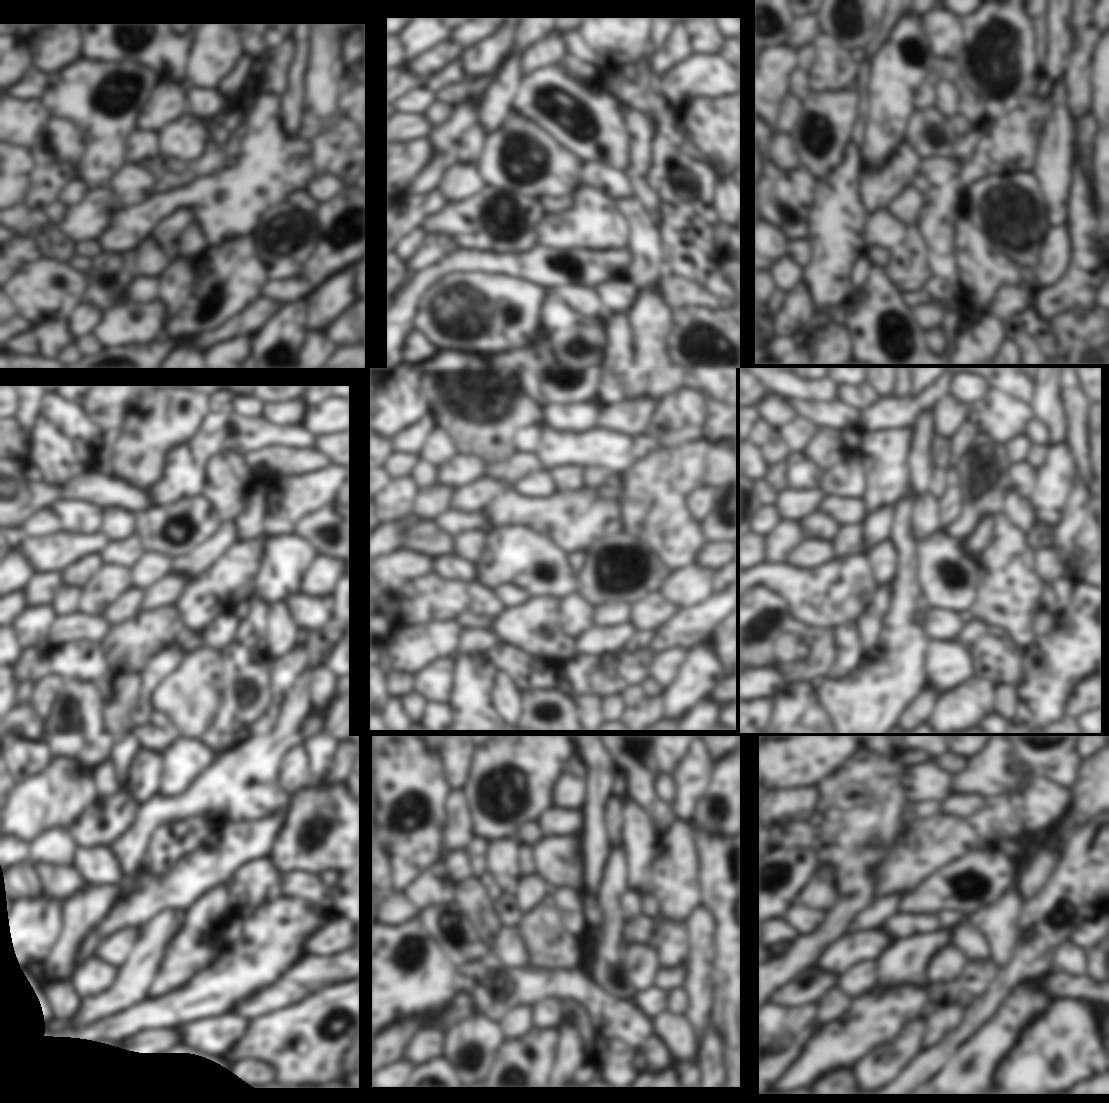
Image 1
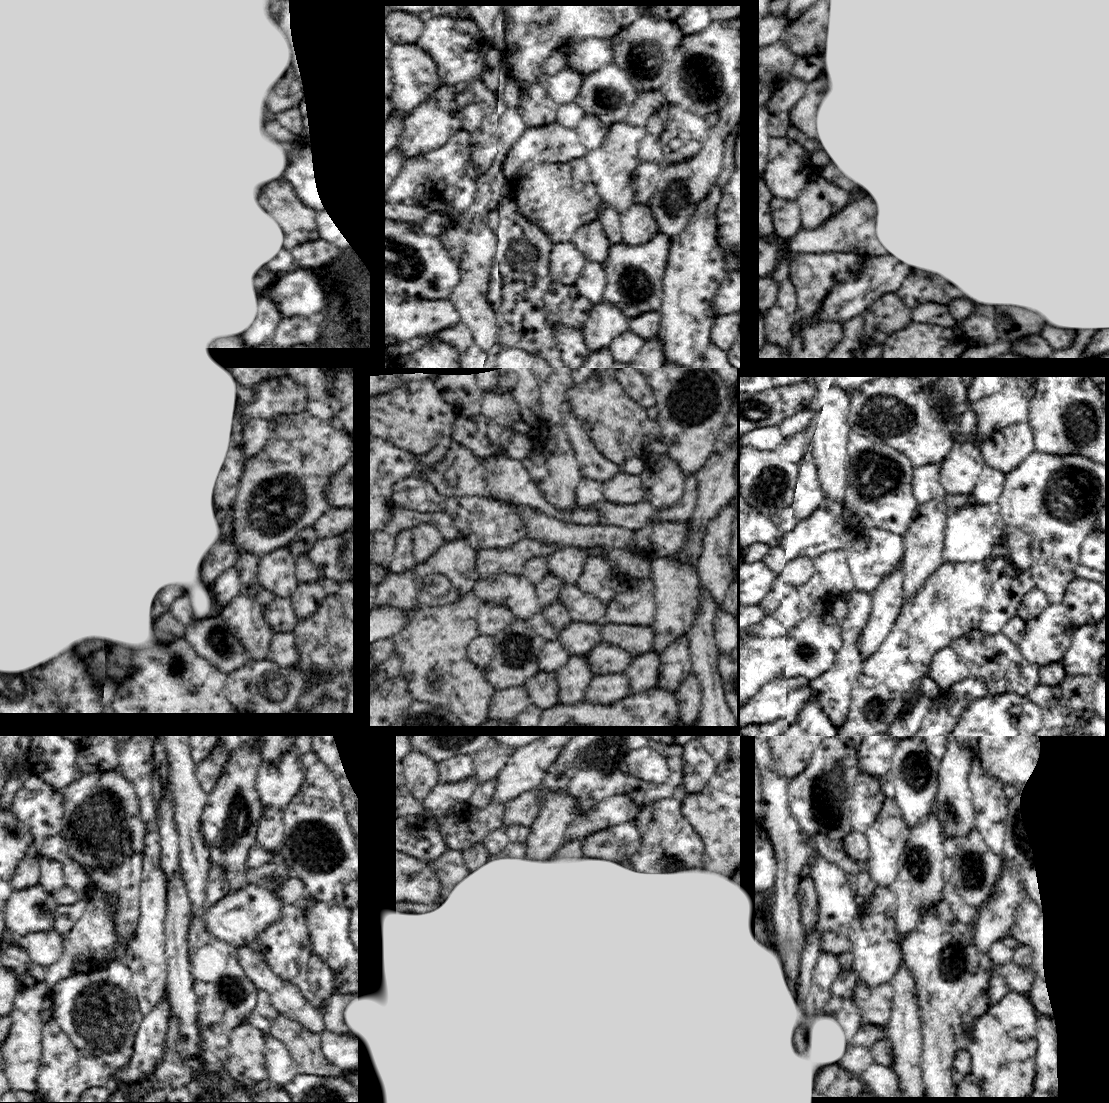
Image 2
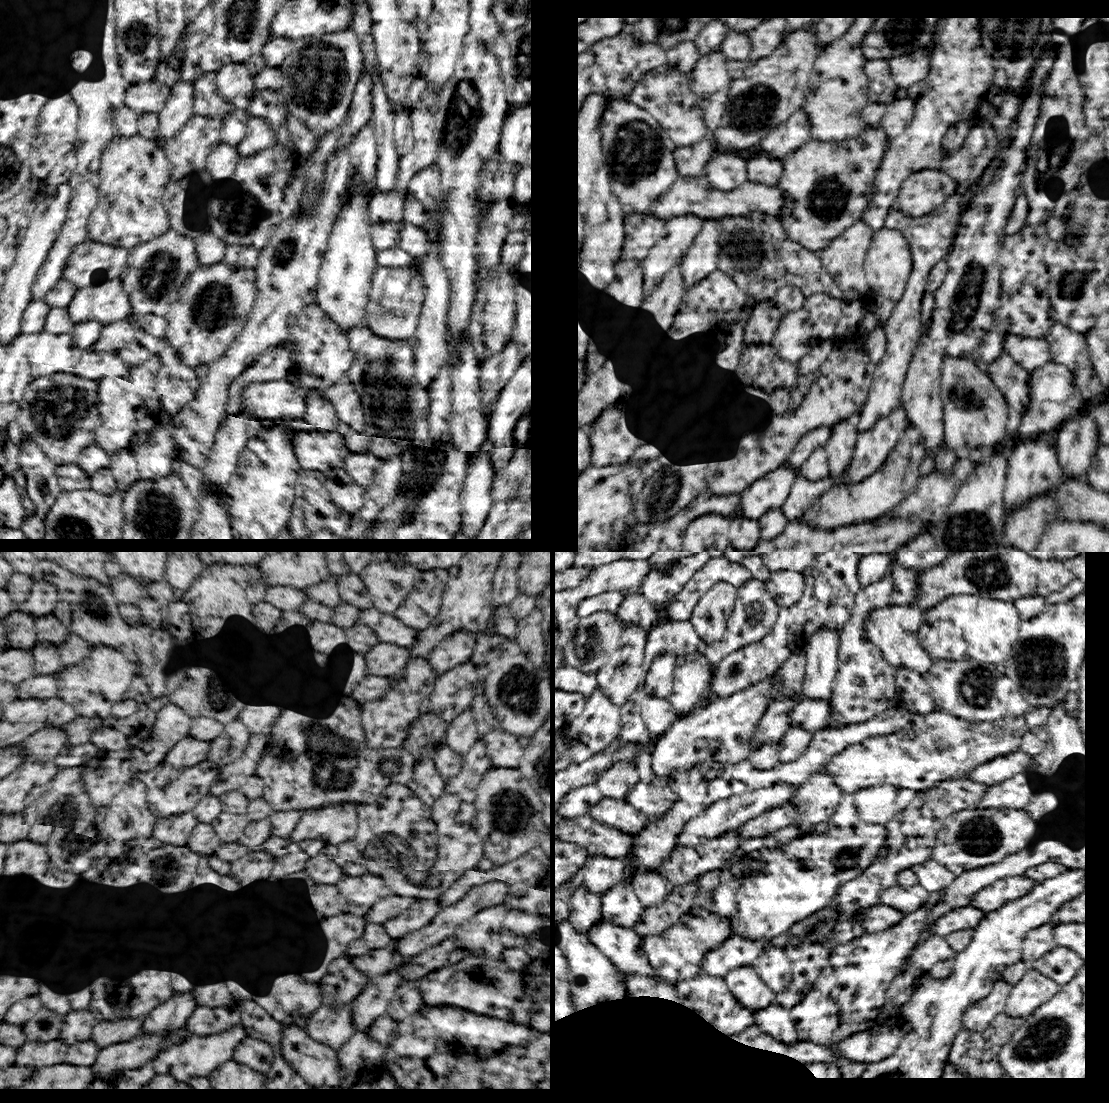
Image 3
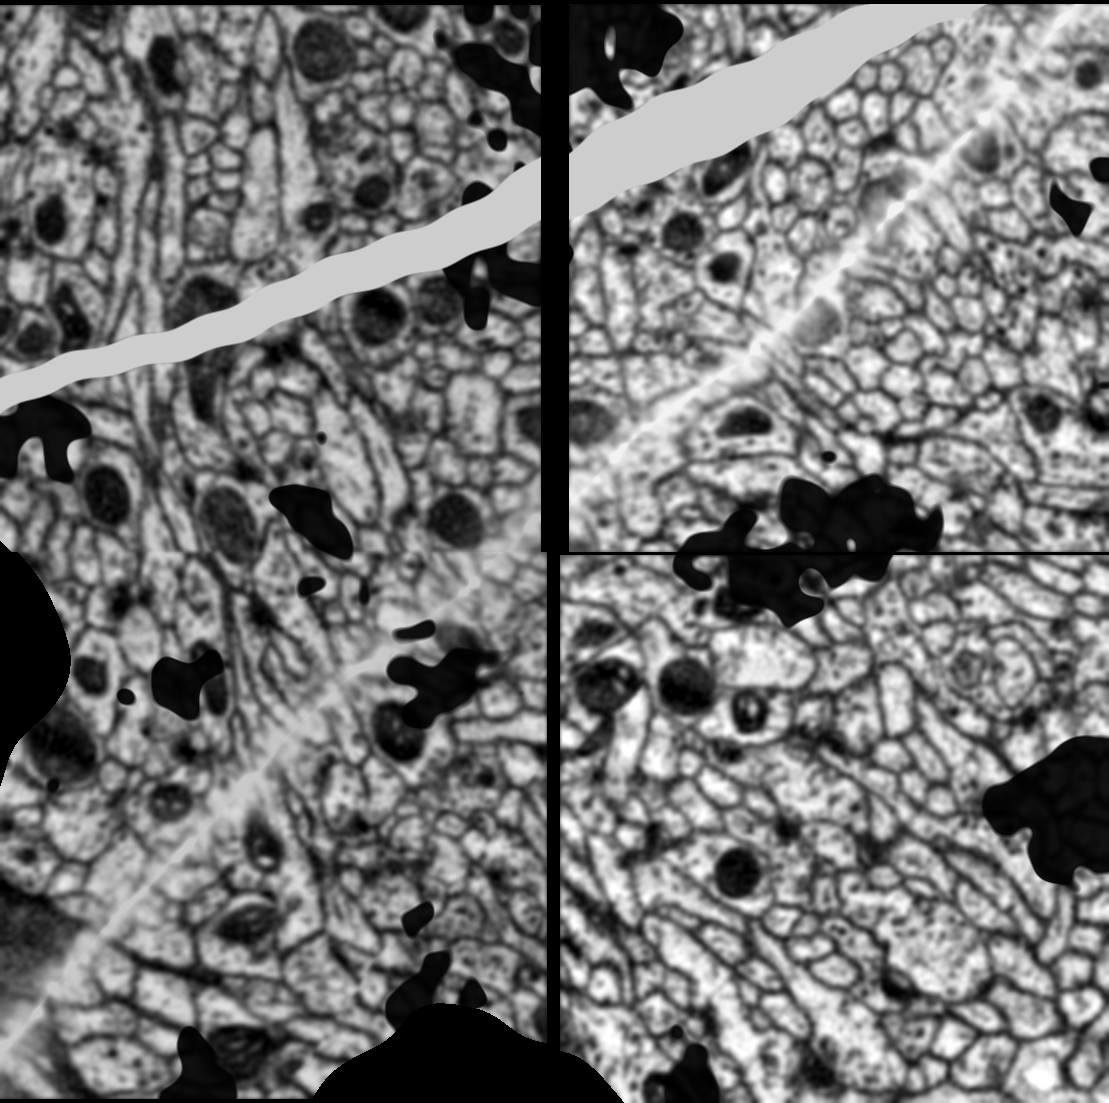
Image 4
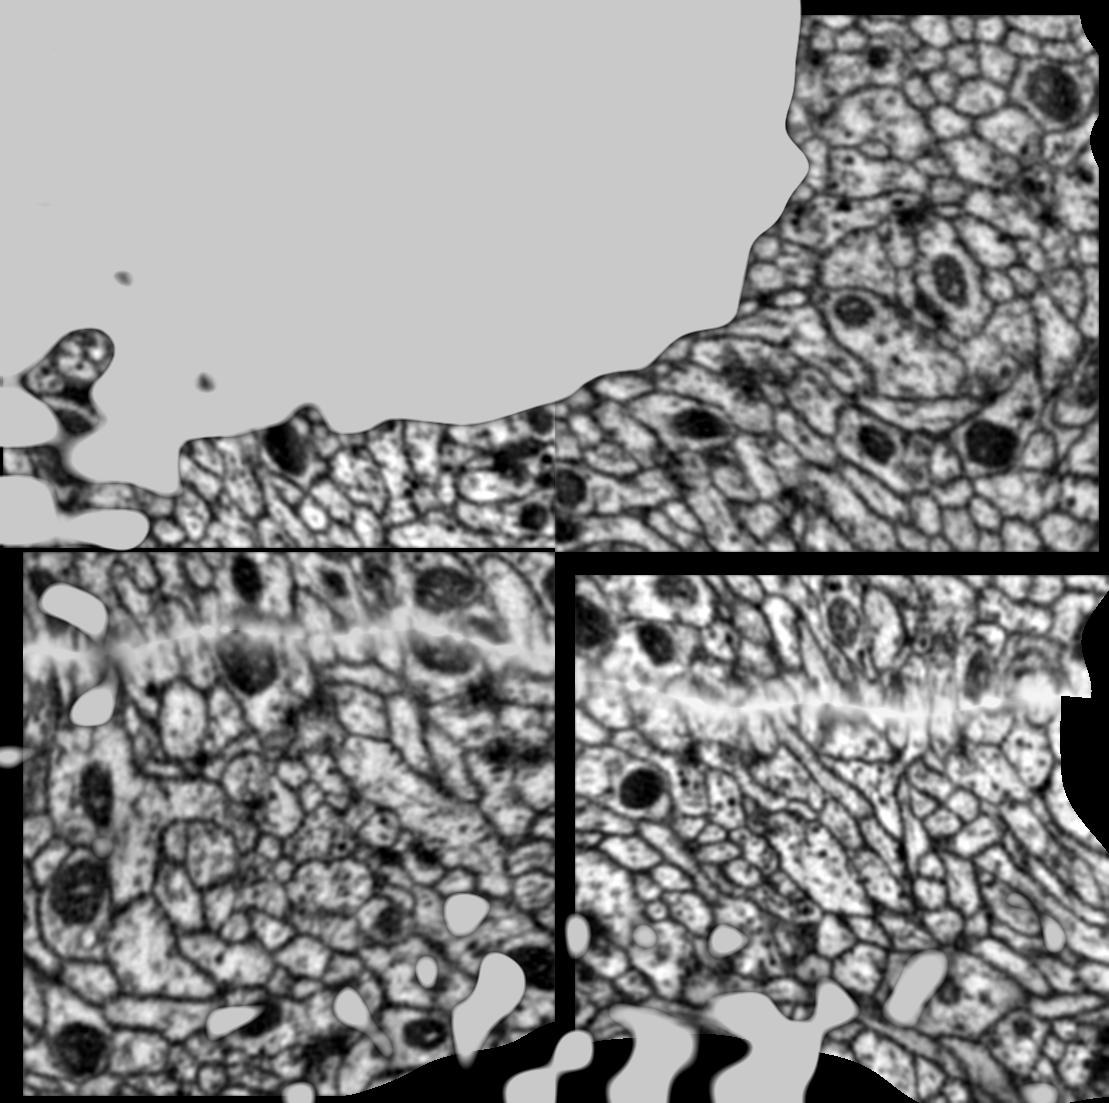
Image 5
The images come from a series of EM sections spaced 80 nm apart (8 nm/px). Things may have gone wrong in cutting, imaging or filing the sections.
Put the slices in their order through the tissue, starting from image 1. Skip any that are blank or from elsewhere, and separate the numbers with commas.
1, 2, 5, 4, 3

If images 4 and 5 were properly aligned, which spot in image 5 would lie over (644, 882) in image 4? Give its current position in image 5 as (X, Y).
(527, 782)

